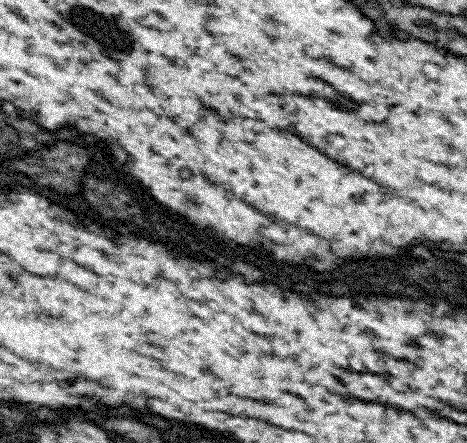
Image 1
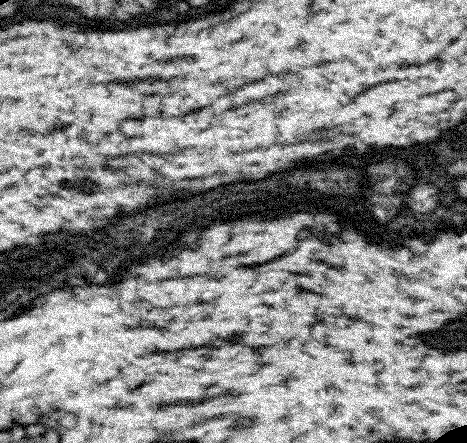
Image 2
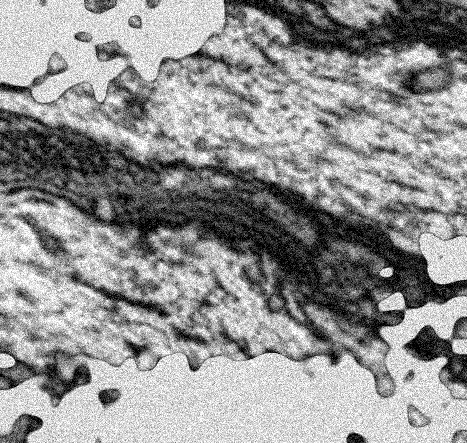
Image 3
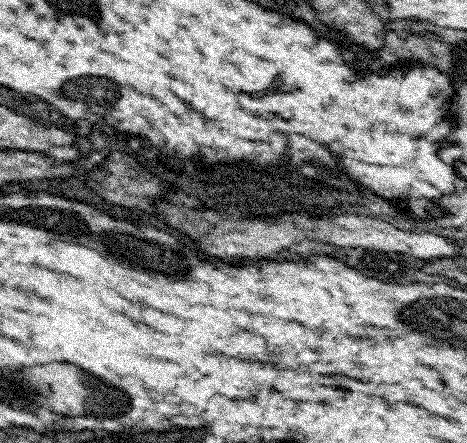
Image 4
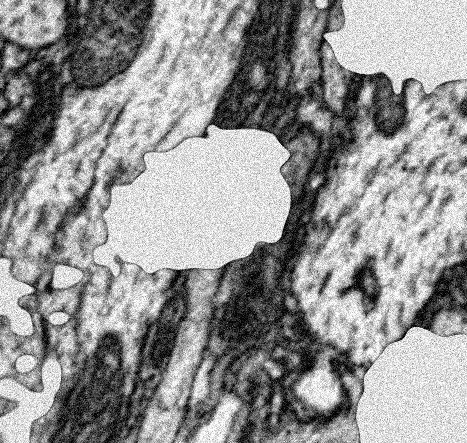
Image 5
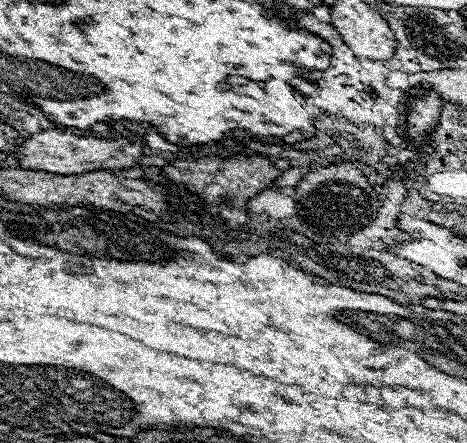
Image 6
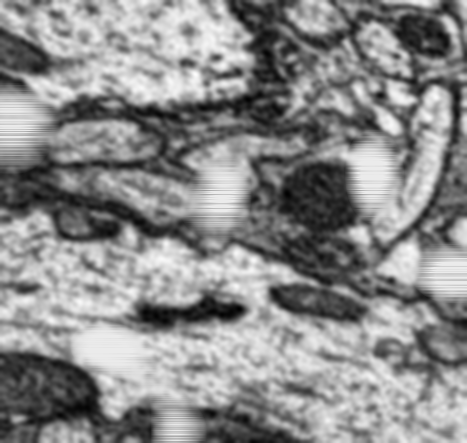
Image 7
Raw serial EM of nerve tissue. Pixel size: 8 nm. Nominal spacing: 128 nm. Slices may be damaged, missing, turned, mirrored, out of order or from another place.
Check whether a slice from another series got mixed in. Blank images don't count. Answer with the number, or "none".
none

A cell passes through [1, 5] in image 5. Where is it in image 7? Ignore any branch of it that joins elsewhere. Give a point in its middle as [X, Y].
[68, 442]

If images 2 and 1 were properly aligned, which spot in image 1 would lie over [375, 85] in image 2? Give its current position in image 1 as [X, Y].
[37, 273]

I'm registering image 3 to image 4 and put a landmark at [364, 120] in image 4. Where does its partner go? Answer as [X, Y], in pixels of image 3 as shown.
[87, 310]

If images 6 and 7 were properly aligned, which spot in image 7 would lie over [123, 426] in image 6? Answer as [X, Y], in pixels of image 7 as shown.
[111, 414]

